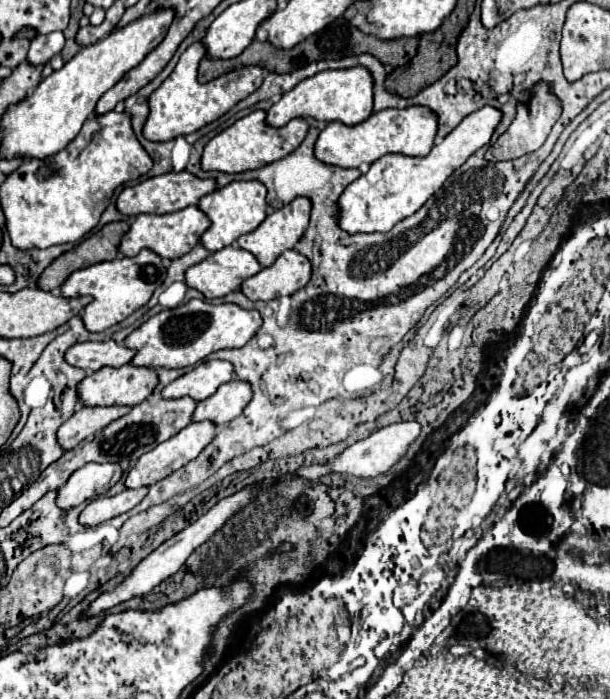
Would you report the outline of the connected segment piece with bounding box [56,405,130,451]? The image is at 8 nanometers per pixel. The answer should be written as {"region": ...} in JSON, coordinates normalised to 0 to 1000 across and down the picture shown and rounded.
{"region":[[[131,582],[111,602],[98,608],[92,617],[95,634],[105,645],[115,645],[131,631],[154,625],[161,617],[167,617],[184,602],[207,594],[213,582]]]}

